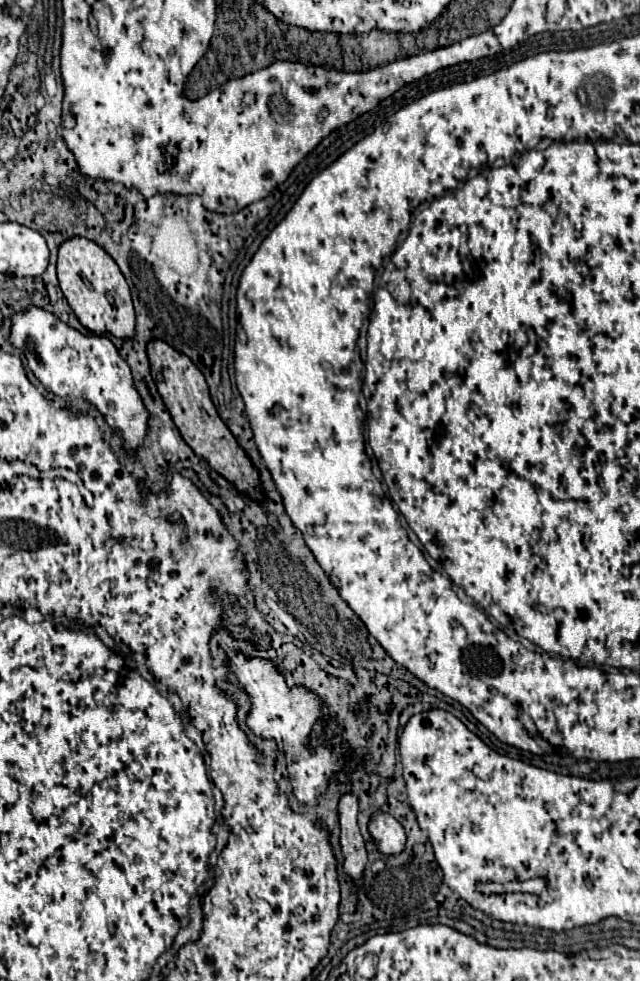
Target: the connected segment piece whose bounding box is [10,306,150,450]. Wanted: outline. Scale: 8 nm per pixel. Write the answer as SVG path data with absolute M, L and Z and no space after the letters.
M34 306L28 312L18 312L12 316L10 340L16 348L24 350L30 370L52 394L56 394L56 396L74 394L74 396L82 396L82 398L86 398L86 401L92 402L92 405L104 414L106 422L122 432L128 450L134 450L136 446L140 446L144 442L150 416L146 416L146 408L142 408L142 398L138 396L138 390L132 384L128 364L118 356L114 344L106 336L84 336L78 330L70 328L68 324L60 322L52 312L46 312L46 310Z

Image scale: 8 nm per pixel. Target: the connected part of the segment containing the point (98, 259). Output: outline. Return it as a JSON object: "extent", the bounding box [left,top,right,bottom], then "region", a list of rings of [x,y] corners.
{"extent":[58,238,136,340],"region":[[[86,238],[66,240],[58,252],[58,280],[64,298],[86,330],[92,334],[112,334],[120,340],[134,338],[136,324],[130,288],[118,264],[98,244]]]}

